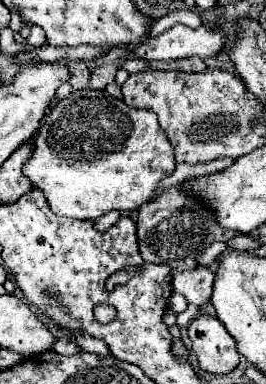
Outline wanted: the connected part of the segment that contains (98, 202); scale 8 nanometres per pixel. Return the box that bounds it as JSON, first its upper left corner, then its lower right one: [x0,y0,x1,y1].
[23,89,175,219]

